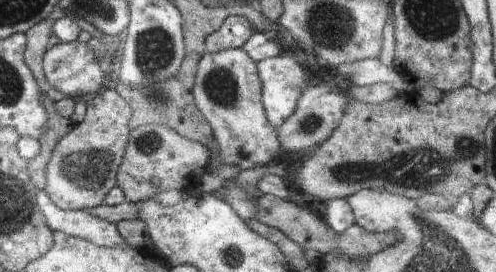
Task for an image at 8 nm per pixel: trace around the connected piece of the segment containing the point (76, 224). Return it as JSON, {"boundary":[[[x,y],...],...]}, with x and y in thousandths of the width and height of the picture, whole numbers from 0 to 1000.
{"boundary":[[[73,702],[73,735],[97,831],[137,868],[175,879],[198,904],[228,908],[248,890],[230,820],[188,790],[177,772],[129,772],[101,735],[95,706]]]}

